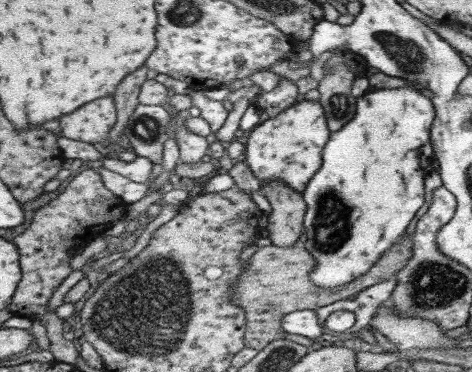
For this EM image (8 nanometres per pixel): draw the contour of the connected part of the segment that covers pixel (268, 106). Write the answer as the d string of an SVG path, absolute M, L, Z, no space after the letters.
M283 78L272 90L262 90L258 95L255 95L250 104L258 109L260 115L271 118L296 102L296 95L298 92L295 84Z

